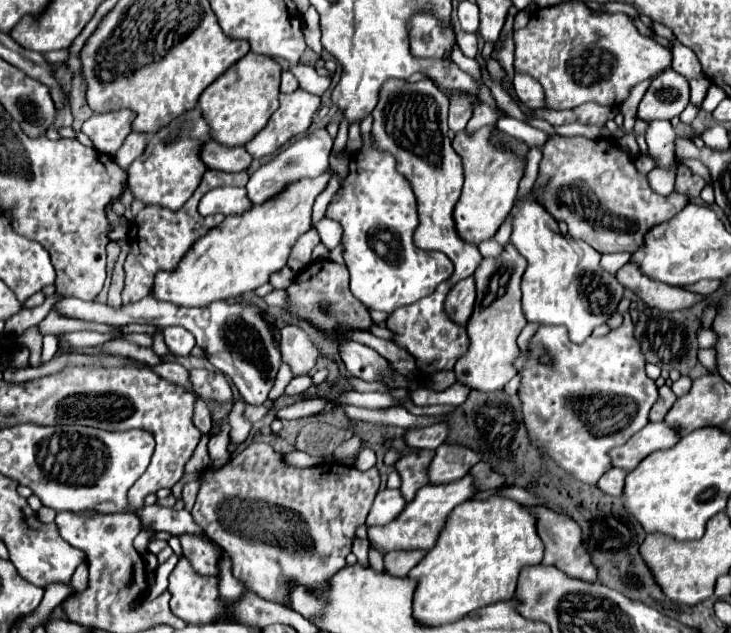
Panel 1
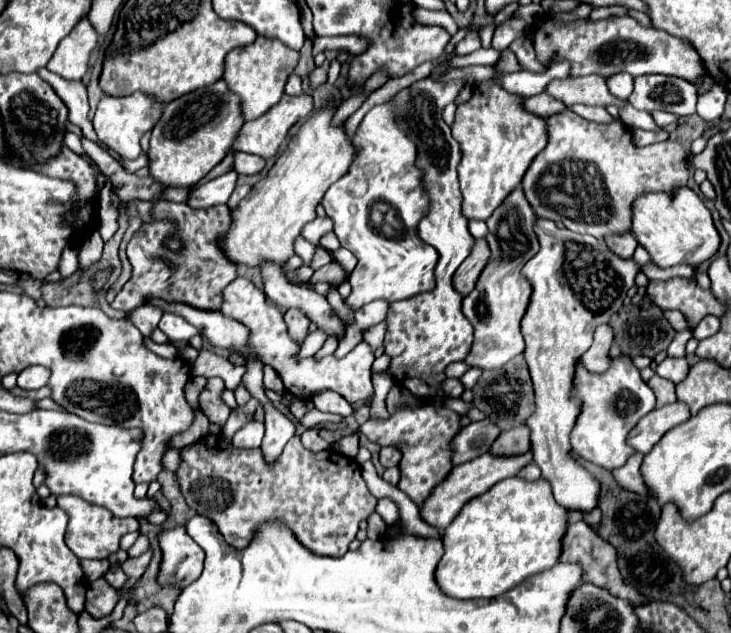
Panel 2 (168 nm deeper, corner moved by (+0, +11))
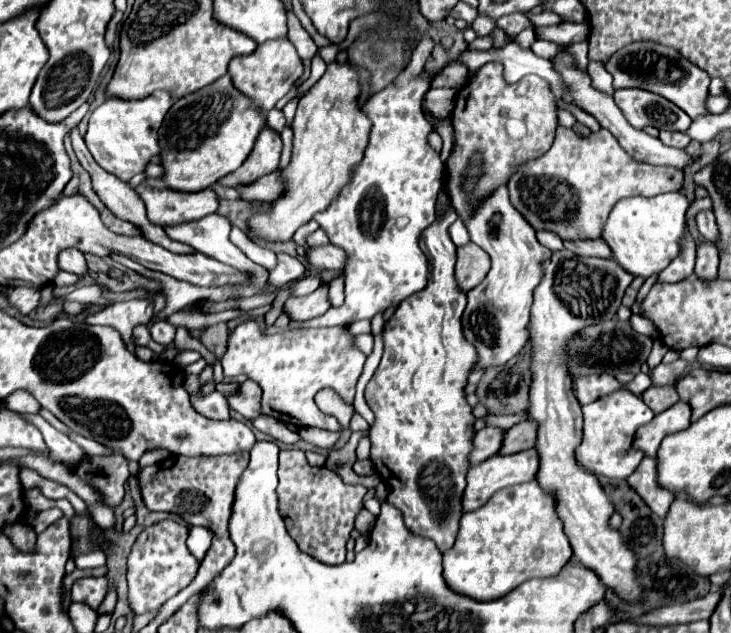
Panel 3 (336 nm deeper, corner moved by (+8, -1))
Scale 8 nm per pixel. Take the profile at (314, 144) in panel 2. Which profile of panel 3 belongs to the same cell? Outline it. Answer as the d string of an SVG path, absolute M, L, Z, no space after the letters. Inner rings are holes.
M335 60L327 64L325 74L313 88L301 96L293 120L293 156L291 164L283 170L287 188L269 210L261 210L249 220L249 228L255 236L269 242L291 240L295 230L309 222L315 212L325 210L349 182L349 174L353 166L361 162L371 132L371 122L357 102L359 92L361 84L355 66L349 60L343 64Z

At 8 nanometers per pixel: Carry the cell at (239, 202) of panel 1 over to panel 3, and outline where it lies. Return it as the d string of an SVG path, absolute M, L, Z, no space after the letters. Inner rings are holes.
M135 186L133 190L145 202L149 220L159 226L199 220L207 214L213 214L219 206L217 194L209 188L201 192L179 192L169 188L157 190L151 186Z

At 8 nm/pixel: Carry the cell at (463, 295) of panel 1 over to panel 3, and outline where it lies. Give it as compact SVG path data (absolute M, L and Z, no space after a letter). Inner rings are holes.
M473 242L457 248L455 278L463 292L467 292L467 288L473 288L473 284L479 284L485 272L489 272L489 256L483 248Z

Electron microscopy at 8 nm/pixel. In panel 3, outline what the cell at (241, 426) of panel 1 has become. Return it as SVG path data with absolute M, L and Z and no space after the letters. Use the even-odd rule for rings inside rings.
M189 374L185 380L185 390L189 392L189 400L193 410L197 410L201 416L211 420L225 420L229 418L229 404L221 392L211 392L207 396L199 394L199 376Z

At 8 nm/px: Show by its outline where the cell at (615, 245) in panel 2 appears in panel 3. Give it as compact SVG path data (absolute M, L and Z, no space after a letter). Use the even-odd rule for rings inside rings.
M563 240L563 246L571 252L577 252L577 256L597 256L597 258L611 258L609 246L601 240Z

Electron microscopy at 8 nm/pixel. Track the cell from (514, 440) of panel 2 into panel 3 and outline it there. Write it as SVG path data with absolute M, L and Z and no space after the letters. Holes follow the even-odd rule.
M527 420L515 424L509 432L505 432L505 440L499 454L515 454L521 450L529 450L535 446L535 440L537 440L537 422Z

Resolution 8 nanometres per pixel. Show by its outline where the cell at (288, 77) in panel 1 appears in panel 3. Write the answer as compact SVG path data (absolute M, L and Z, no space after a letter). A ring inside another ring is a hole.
M271 110L269 114L267 114L267 124L269 124L269 128L273 128L275 132L283 132L283 128L285 128L285 118L283 118L283 112L281 110Z

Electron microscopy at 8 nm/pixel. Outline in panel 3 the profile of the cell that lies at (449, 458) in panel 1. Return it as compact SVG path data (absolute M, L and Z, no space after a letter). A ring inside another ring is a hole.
M487 426L479 432L475 432L475 438L473 438L473 452L471 452L471 464L477 464L477 462L483 462L491 456L495 456L503 444L503 434L505 430L503 428L497 428L497 426Z

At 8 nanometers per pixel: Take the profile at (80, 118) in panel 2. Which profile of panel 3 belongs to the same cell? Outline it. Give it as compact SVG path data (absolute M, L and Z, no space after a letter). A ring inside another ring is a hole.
M73 128L71 140L73 140L73 148L75 148L75 154L77 154L81 166L83 166L83 168L89 172L89 176L91 176L93 190L97 192L97 196L101 198L101 202L103 202L103 204L105 204L105 206L107 206L107 208L109 208L117 218L121 218L121 220L125 220L125 222L131 222L133 226L137 226L137 228L141 230L141 234L143 234L149 242L159 244L159 246L163 246L165 250L169 250L169 252L173 252L173 254L193 254L193 252L195 252L189 244L181 244L181 242L171 240L171 238L165 234L165 230L163 230L161 226L155 226L155 224L151 224L151 222L147 220L145 206L141 204L141 198L133 192L133 188L131 188L129 184L125 184L123 180L117 180L117 176L109 176L109 172L105 172L105 170L103 170L103 168L93 160L91 152L87 150L87 146L85 146L83 138L79 136L79 130L77 130L77 128Z

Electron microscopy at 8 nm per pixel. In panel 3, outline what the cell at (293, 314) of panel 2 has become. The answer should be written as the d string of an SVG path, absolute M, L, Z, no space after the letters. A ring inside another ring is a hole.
M321 284L313 294L305 296L305 298L289 298L285 302L289 318L295 320L295 322L303 322L303 320L309 320L309 318L325 314L331 308L327 290L329 290L329 286Z

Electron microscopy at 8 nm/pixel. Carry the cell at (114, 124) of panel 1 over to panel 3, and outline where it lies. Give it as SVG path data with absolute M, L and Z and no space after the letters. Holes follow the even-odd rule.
M157 90L141 100L123 100L115 96L107 98L97 110L93 110L89 118L85 144L101 168L121 178L123 182L129 182L135 174L145 172L153 156L161 154L157 132L171 106L173 96L165 90Z

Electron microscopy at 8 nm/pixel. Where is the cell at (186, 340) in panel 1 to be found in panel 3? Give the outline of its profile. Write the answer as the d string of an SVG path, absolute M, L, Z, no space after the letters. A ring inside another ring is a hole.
M155 322L151 324L149 332L151 332L151 338L159 344L171 344L175 338L175 328L169 322Z

